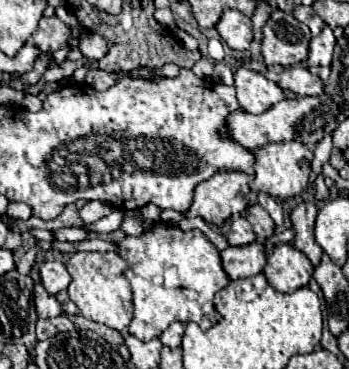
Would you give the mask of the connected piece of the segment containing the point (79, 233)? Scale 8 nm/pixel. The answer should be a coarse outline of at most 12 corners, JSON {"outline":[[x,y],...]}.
{"outline":[[55,229],[57,241],[77,243],[87,237],[83,229]]}

